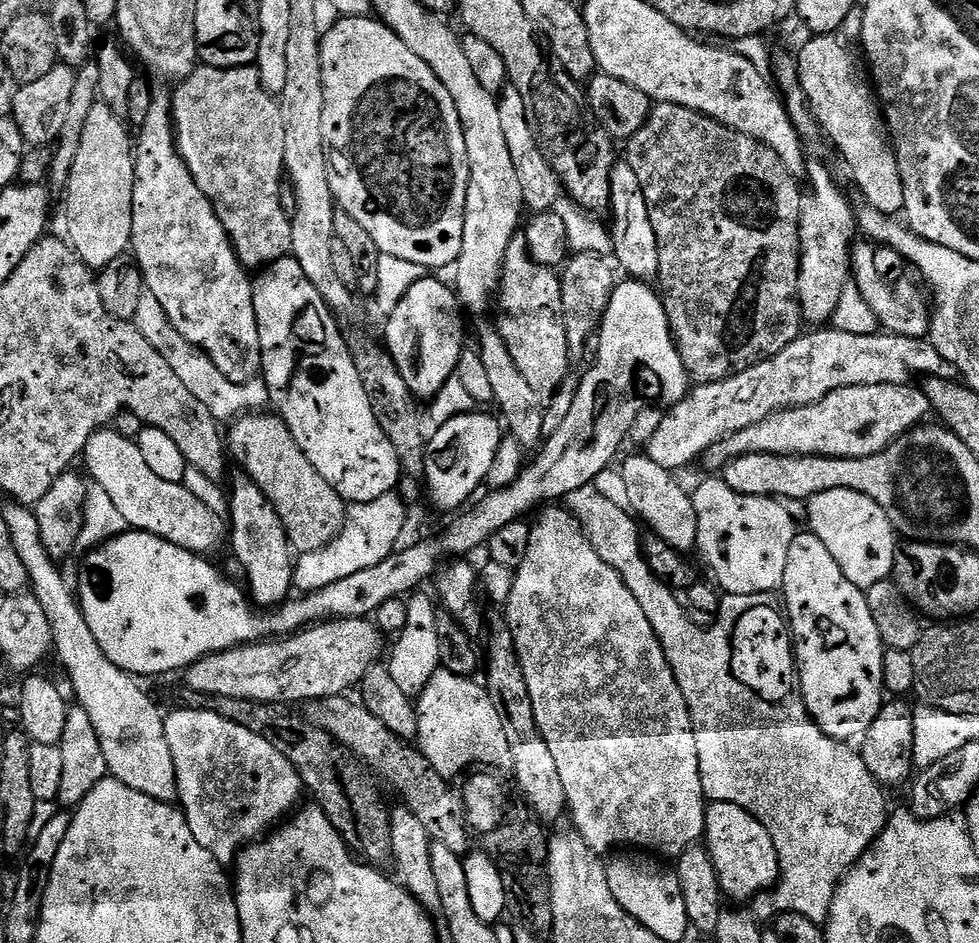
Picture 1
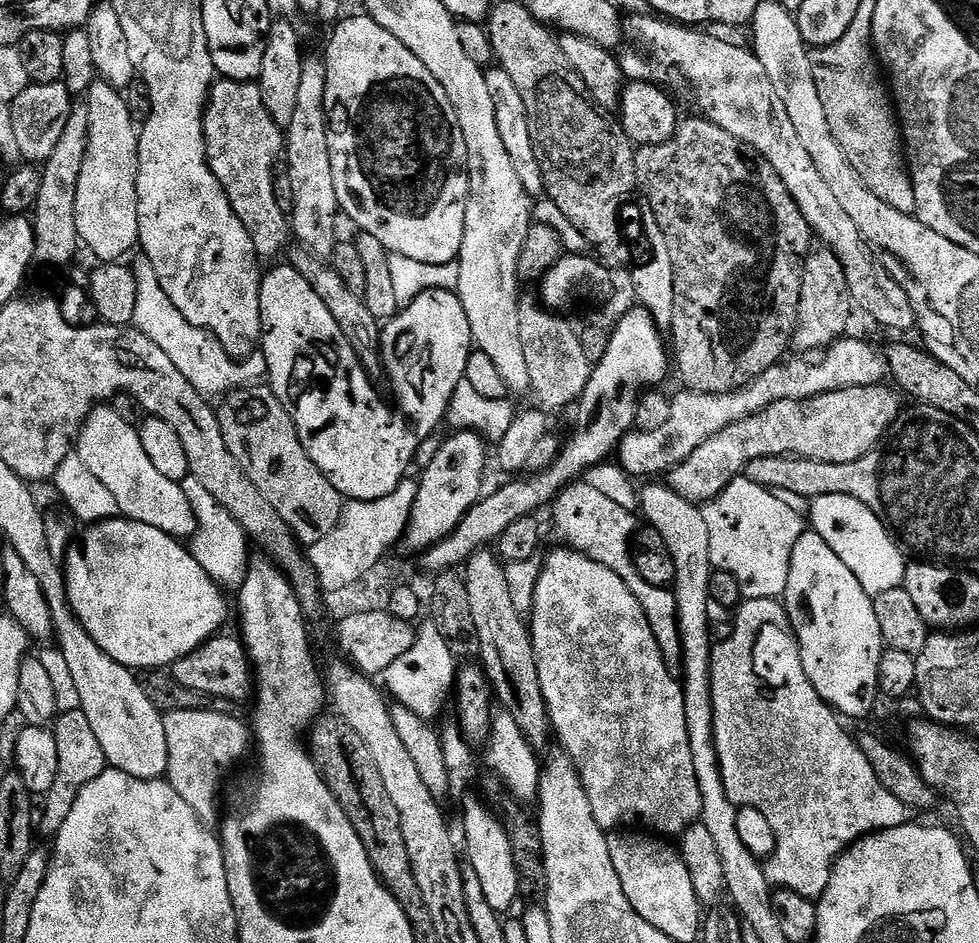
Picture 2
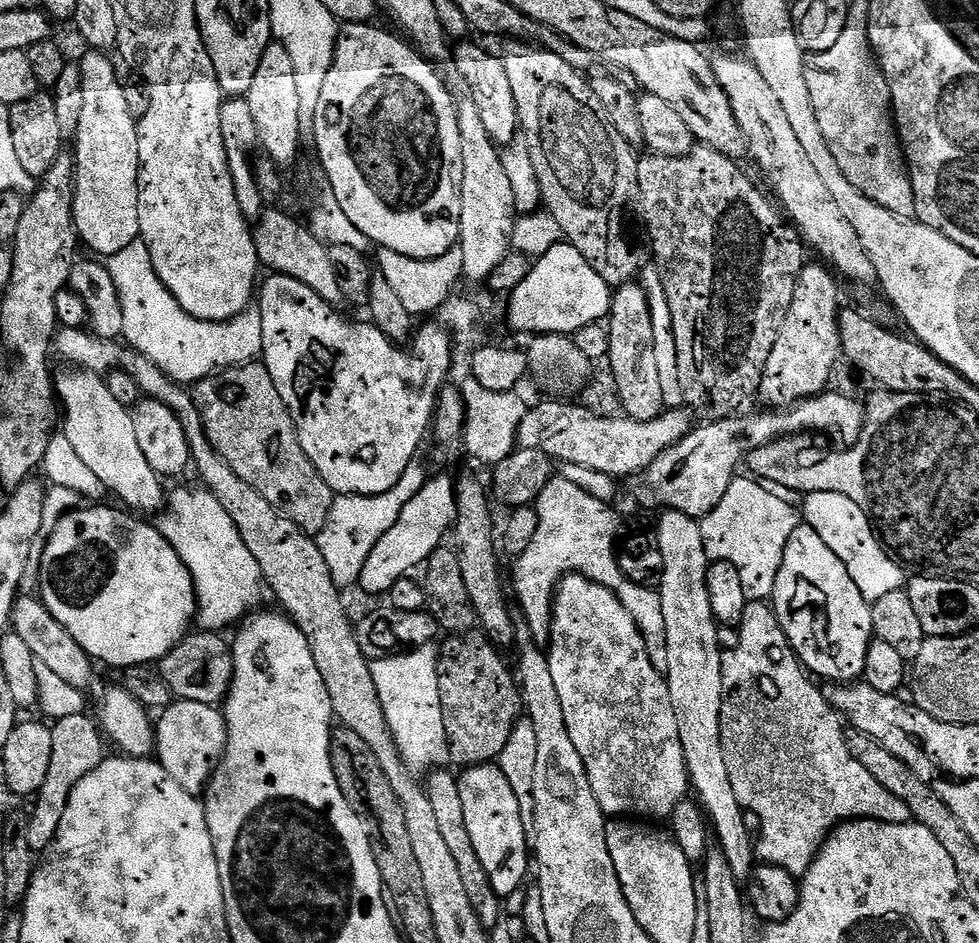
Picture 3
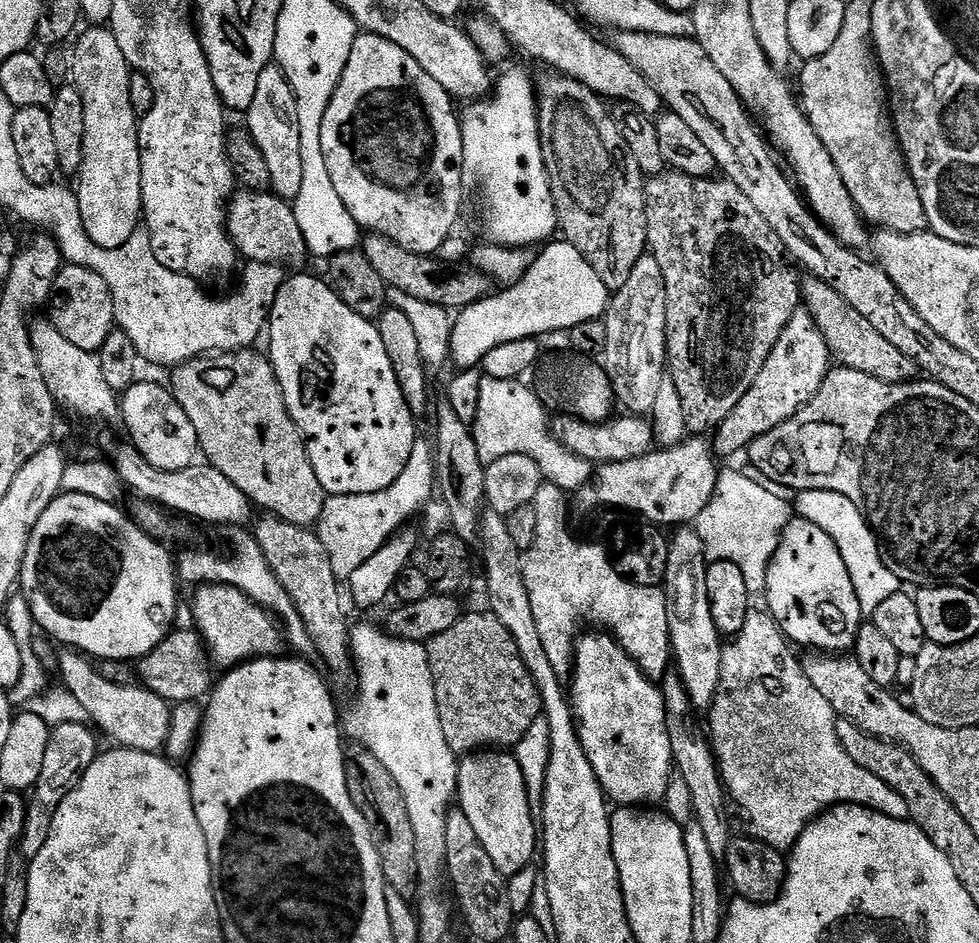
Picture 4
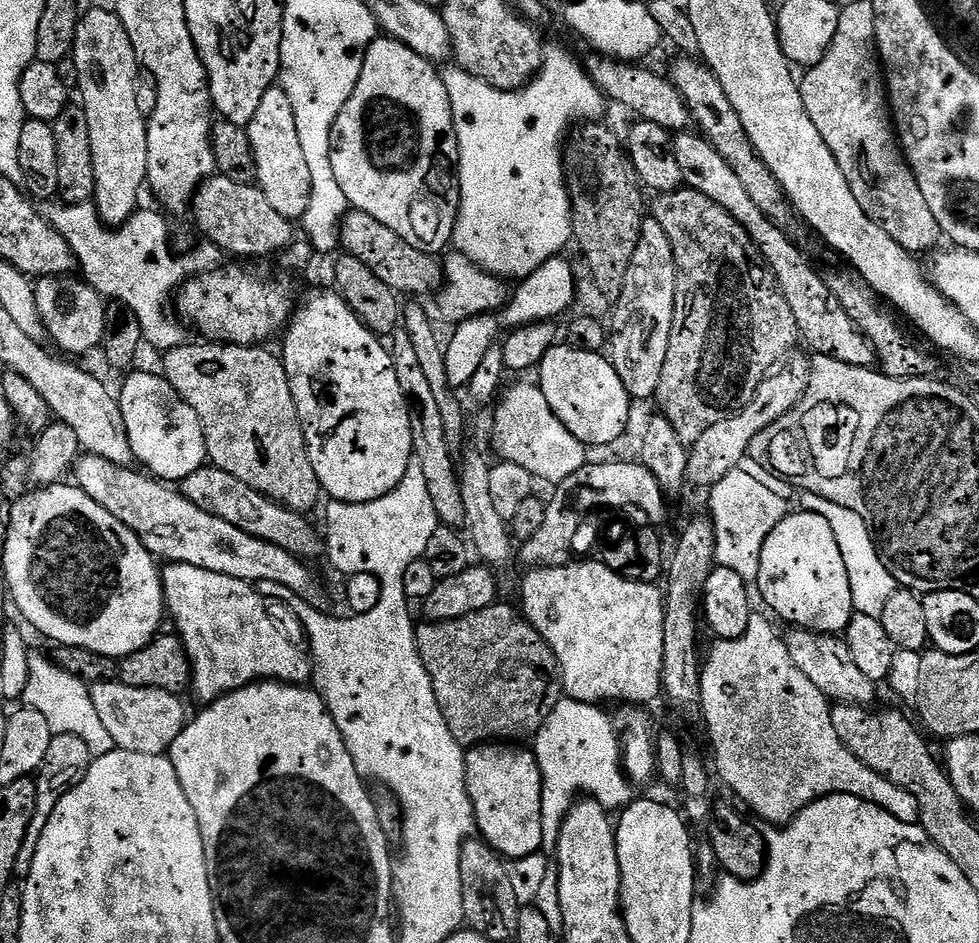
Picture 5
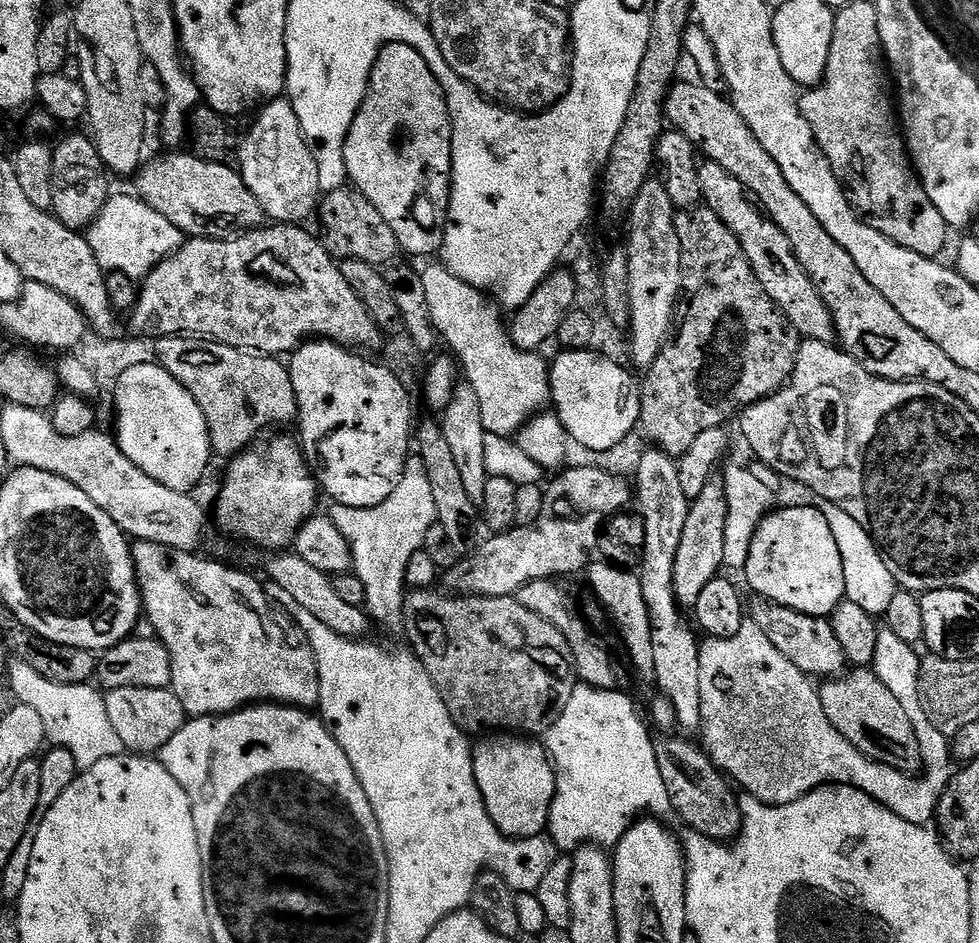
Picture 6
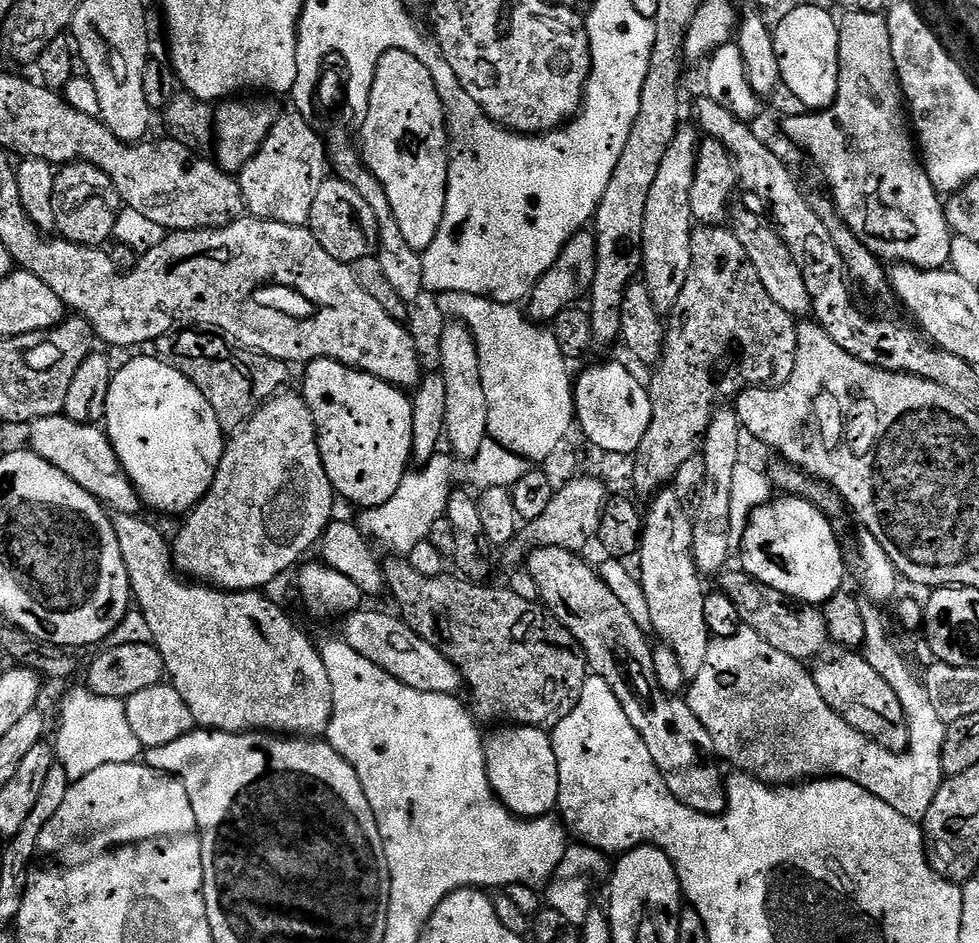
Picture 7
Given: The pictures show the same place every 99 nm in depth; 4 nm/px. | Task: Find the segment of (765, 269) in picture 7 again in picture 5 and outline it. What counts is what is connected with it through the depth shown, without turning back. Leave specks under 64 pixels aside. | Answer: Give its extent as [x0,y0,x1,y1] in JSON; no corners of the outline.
[672,130,877,368]

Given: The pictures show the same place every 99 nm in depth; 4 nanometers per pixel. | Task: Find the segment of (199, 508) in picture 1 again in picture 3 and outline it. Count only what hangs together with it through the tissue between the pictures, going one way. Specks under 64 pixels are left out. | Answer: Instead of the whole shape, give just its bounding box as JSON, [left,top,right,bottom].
[54,370,166,514]

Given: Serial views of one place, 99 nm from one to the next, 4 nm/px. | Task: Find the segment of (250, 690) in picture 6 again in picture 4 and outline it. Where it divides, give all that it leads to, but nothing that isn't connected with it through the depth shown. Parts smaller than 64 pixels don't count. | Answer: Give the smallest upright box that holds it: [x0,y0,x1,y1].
[190,583,286,669]

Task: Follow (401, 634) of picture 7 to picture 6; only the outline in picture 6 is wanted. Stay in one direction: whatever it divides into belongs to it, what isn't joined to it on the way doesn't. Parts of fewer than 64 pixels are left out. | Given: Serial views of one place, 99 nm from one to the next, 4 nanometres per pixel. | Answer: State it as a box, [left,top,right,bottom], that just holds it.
[267,550,370,638]

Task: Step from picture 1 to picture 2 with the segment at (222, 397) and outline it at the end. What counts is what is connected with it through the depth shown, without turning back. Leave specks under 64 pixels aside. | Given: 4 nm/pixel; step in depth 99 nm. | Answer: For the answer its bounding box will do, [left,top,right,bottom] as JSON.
[134,262,268,398]

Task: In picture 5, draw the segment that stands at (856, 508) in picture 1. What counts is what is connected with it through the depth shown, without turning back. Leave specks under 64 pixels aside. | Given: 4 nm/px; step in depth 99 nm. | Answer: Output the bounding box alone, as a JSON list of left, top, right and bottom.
[799,491,898,618]

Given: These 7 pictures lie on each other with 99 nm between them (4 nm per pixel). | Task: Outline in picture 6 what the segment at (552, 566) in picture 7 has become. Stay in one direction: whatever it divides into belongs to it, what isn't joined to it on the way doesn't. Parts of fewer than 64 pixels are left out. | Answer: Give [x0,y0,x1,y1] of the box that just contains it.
[654,734,744,841]

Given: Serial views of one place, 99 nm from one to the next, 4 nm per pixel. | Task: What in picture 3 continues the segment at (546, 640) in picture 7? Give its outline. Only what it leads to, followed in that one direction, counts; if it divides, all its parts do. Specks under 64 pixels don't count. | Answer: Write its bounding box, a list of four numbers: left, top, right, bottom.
[438,634,522,766]

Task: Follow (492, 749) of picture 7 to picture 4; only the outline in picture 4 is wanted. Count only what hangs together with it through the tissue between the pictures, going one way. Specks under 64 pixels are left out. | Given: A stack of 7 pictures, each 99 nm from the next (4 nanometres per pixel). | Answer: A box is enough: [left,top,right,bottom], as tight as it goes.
[456,750,538,878]

